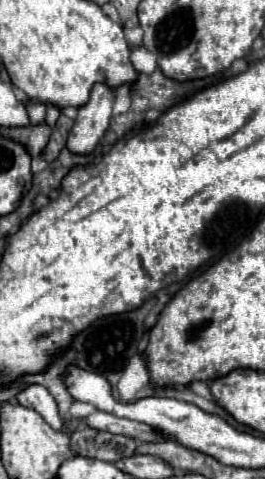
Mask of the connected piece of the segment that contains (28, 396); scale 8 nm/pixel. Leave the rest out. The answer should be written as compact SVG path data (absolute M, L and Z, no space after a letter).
M27 385L27 387L23 387L17 393L17 401L23 407L31 407L39 415L43 415L43 419L53 429L61 429L63 427L63 421L61 421L59 411L57 411L57 403L55 403L55 399L49 395L49 391L43 385Z

